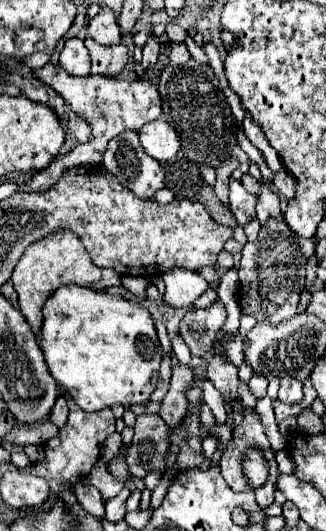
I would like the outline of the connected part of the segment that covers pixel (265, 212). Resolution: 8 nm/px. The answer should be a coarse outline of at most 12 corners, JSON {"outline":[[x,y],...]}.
{"outline":[[265,185],[257,197],[257,219],[283,217],[279,197]]}

